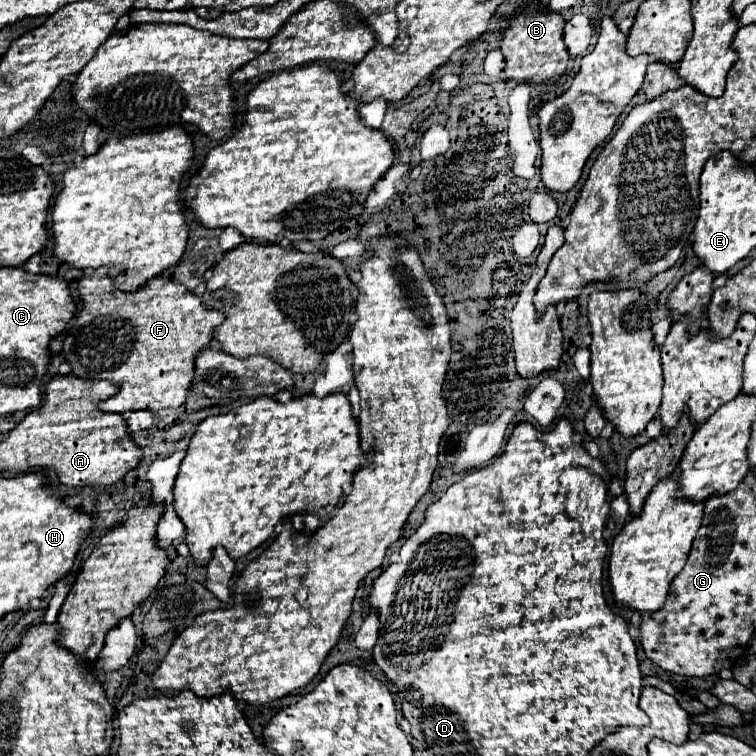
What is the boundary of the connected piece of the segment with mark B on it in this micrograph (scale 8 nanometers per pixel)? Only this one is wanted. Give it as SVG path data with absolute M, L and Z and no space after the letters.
M530 3L522 13L514 15L510 19L508 29L502 35L502 55L506 59L504 75L506 79L516 79L518 83L546 83L556 81L568 67L568 49L562 39L564 29L564 17L556 11L542 9L540 3Z

